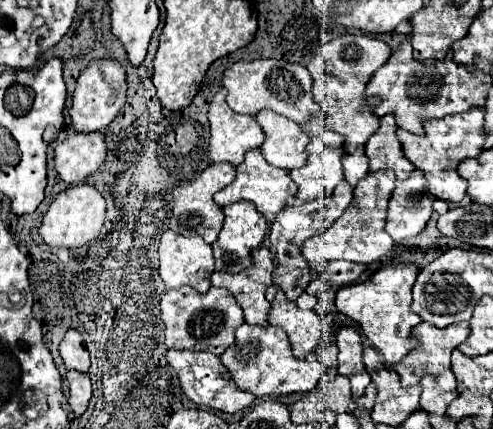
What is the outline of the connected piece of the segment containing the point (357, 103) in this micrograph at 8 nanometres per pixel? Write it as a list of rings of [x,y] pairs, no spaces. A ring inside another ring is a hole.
[[[341,35],[329,43],[325,43],[319,53],[309,63],[309,71],[313,75],[313,97],[317,103],[325,101],[325,119],[311,119],[305,125],[301,125],[303,133],[309,133],[309,137],[315,137],[323,131],[337,131],[345,137],[345,159],[343,159],[343,171],[345,181],[355,187],[359,179],[367,175],[369,161],[365,157],[365,141],[379,129],[379,117],[375,117],[371,111],[363,111],[365,103],[365,85],[371,79],[373,71],[381,67],[387,57],[391,55],[391,47],[375,37],[369,35]]]

